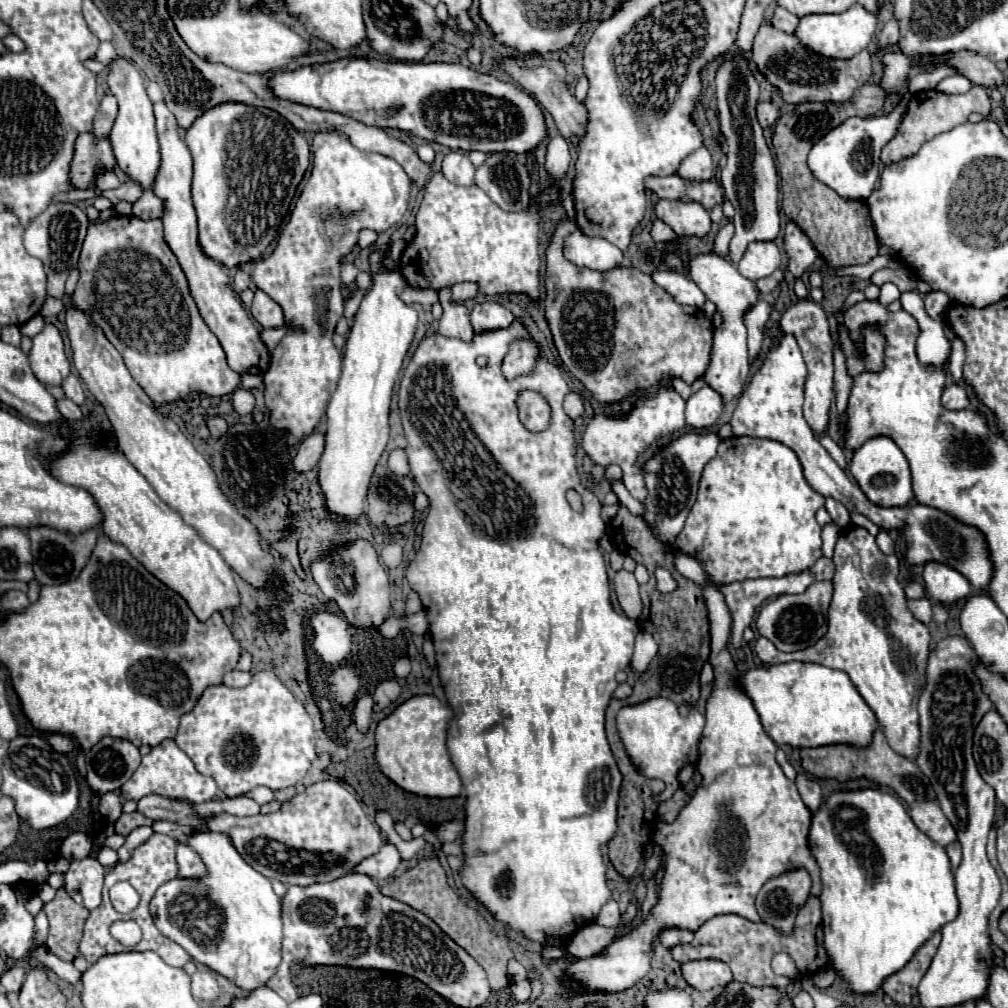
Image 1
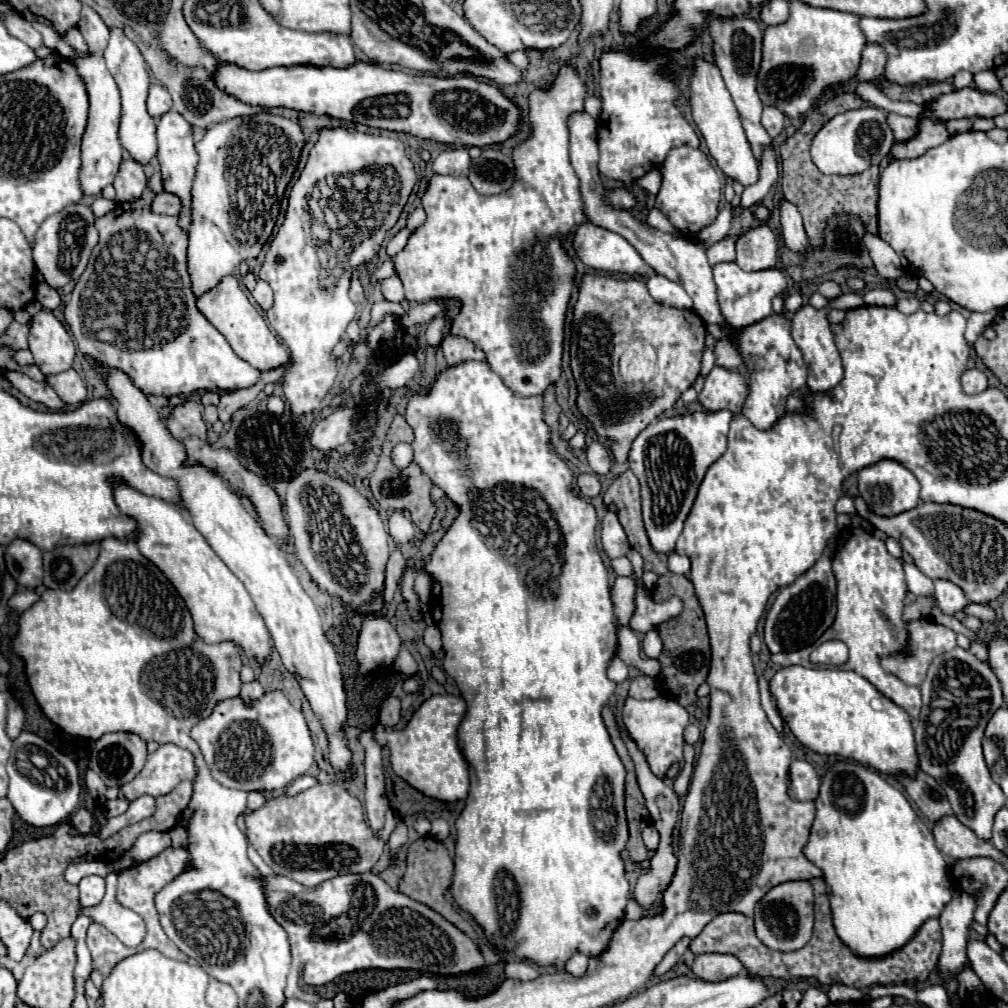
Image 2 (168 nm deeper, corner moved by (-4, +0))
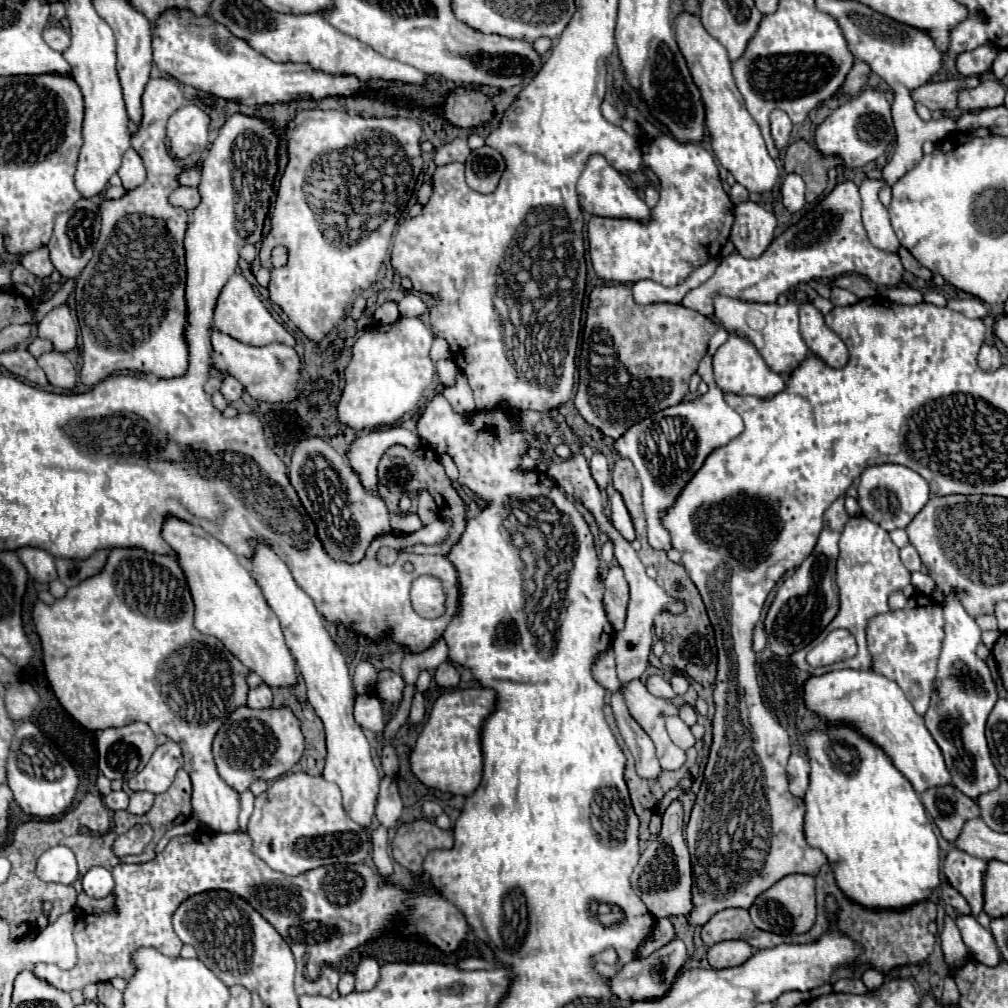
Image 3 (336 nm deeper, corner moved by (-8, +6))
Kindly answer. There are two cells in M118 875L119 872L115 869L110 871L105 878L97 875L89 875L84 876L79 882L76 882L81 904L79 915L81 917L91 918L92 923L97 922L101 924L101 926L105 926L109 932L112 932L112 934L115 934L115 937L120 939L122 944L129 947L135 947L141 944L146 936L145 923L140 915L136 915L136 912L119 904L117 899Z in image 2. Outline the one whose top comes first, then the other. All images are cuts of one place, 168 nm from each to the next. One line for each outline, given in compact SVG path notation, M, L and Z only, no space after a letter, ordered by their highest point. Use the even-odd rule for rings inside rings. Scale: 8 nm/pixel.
M118 870L110 871L105 877L105 894L100 904L91 907L80 905L79 915L92 919L105 926L109 932L115 934L122 944L129 947L138 946L146 936L144 919L130 908L119 904L117 899Z
M97 875L84 876L79 882L76 882L76 885L82 907L100 904L105 894L105 878Z

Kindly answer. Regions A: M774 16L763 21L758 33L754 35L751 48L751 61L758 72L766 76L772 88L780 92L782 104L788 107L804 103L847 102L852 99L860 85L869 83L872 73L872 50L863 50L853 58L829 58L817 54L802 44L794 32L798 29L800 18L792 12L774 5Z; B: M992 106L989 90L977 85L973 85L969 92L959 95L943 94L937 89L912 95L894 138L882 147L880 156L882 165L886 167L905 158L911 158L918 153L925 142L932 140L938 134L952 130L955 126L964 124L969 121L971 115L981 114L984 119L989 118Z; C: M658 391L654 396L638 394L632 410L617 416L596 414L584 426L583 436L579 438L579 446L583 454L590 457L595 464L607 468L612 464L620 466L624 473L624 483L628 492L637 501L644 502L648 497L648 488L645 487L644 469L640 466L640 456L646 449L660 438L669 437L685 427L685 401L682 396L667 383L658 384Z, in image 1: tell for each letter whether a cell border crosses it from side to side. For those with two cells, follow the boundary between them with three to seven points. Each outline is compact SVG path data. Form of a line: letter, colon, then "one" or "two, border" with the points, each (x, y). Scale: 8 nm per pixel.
A: two, border (769, 19), (775, 27), (793, 35)
B: one
C: one

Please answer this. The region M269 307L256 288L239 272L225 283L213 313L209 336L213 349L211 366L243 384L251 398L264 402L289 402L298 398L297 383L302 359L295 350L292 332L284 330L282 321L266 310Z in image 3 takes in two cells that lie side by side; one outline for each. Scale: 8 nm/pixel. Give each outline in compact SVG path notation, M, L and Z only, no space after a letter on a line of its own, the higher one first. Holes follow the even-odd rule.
M237 272L228 279L218 296L213 313L213 327L249 346L263 347L271 343L281 343L295 347L297 341L292 332L288 334L284 326L278 324L282 321L277 320L273 312L270 316L266 307L269 307L268 304L262 300L256 288Z
M210 327L210 341L213 349L211 366L222 372L224 377L232 376L243 384L251 398L264 402L289 402L298 398L297 383L302 359L294 347L271 343L256 347L243 344L215 327Z

